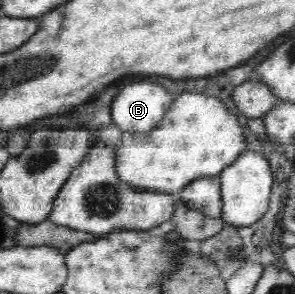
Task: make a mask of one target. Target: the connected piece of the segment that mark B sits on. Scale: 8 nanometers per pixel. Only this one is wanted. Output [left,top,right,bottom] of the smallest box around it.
[112,80,175,133]

